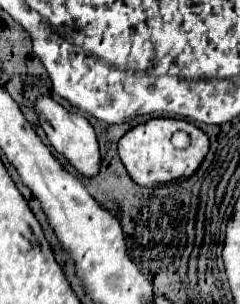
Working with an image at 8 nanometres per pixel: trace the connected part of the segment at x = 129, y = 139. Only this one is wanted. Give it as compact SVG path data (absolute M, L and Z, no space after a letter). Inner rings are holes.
M153 118L145 124L135 126L119 140L119 156L121 156L129 176L139 186L149 186L149 188L153 188L157 184L187 180L189 176L193 176L197 172L197 168L205 160L207 152L209 152L207 134L203 130L199 130L195 124L191 124L187 120L175 120L175 118ZM179 130L187 132L191 138L189 148L185 148L185 150L179 150L171 144L171 136Z

